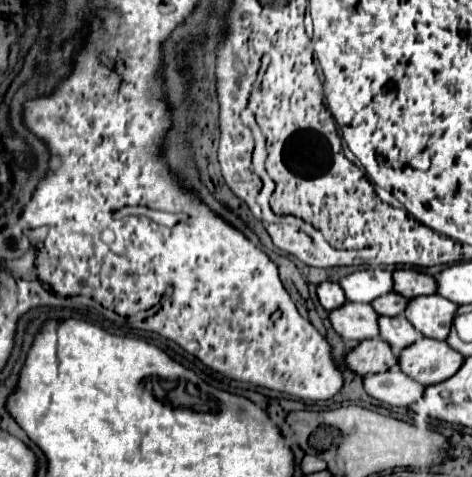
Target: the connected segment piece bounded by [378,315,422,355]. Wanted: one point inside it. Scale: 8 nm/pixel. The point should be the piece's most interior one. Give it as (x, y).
(398, 332)

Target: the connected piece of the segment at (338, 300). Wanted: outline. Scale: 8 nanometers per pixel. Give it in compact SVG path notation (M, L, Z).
M322 283L318 287L318 299L320 299L320 305L326 309L326 311L332 311L332 309L338 309L342 303L346 303L346 297L342 293L342 287L338 283Z

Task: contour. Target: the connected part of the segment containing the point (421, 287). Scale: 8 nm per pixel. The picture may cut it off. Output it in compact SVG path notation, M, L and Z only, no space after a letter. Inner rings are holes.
M398 269L394 271L394 291L410 299L418 295L434 295L436 279L416 269Z

